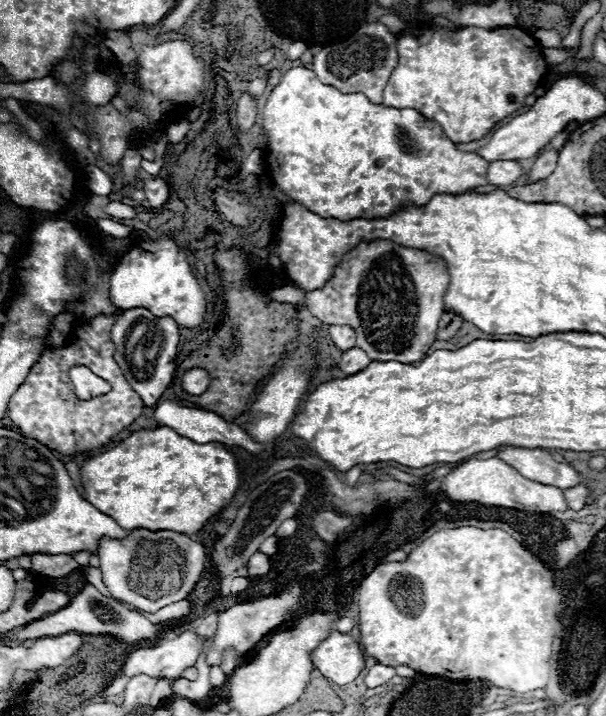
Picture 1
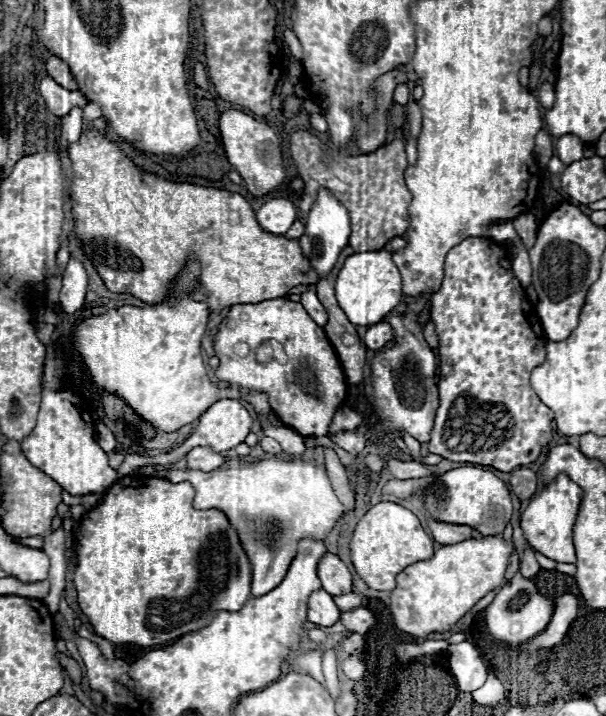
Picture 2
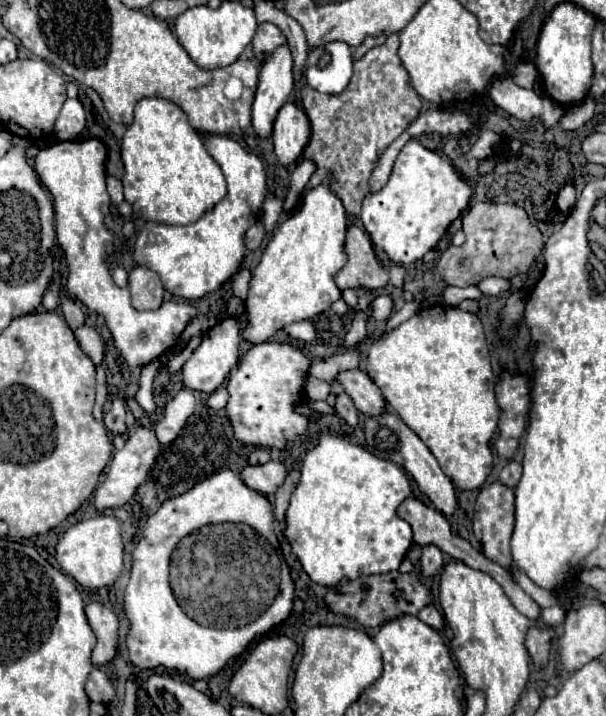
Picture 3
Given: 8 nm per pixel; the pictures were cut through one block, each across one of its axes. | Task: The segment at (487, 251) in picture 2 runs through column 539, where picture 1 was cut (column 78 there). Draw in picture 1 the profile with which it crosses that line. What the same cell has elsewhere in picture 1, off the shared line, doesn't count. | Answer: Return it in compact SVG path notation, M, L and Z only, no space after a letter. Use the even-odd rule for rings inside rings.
M98 314L90 322L74 324L72 338L60 348L44 348L38 362L30 368L26 382L18 386L8 404L8 418L20 428L24 438L38 440L42 446L48 446L52 452L60 452L64 456L80 456L84 452L102 450L112 444L114 436L118 436L126 426L130 426L142 414L142 400L130 388L124 372L114 360L114 342L110 338L110 330L116 322L116 314ZM72 366L88 366L96 376L104 378L110 384L110 392L98 398L80 400L74 394L74 386L70 382Z

